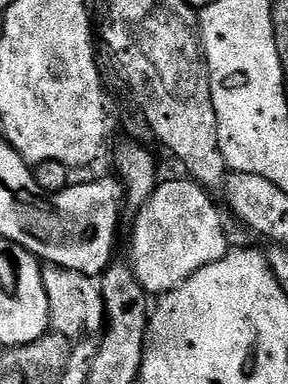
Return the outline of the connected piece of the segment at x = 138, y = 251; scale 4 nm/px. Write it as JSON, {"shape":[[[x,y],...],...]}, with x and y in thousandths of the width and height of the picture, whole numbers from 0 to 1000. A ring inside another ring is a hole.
{"shape":[[[656,464],[552,477],[521,508],[521,523],[497,531],[465,578],[465,609],[451,625],[444,685],[465,701],[465,719],[514,766],[573,766],[622,750],[653,721],[708,693],[778,672],[792,654],[785,594],[757,565],[757,542],[729,523],[733,503]]]}

